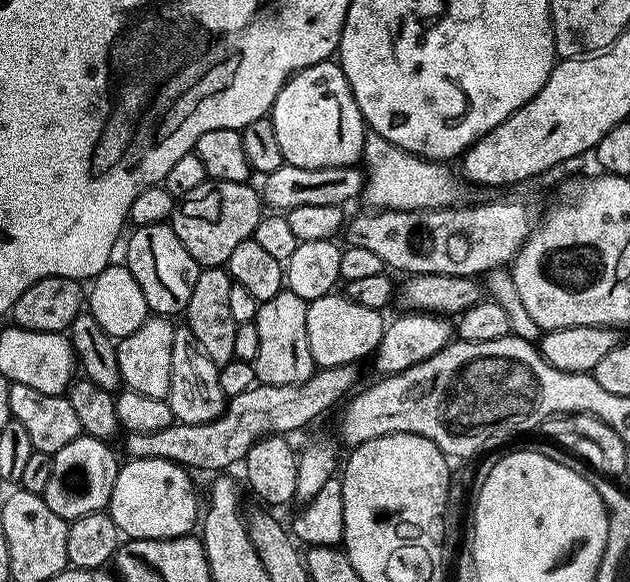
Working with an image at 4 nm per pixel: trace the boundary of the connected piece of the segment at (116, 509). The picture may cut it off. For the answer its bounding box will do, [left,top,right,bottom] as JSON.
[109,458,201,540]

